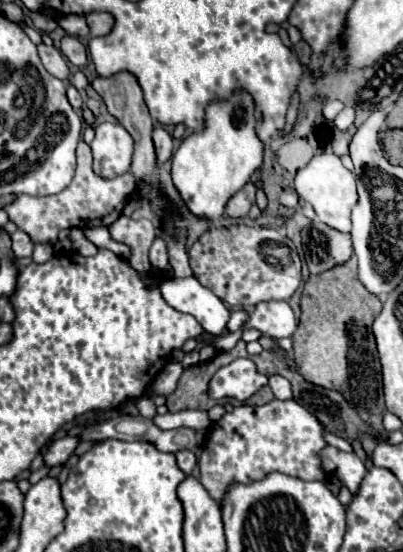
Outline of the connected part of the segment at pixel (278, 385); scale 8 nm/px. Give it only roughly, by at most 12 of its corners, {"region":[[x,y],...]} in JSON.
{"region":[[272,375],[268,383],[276,399],[292,399],[288,379]]}

